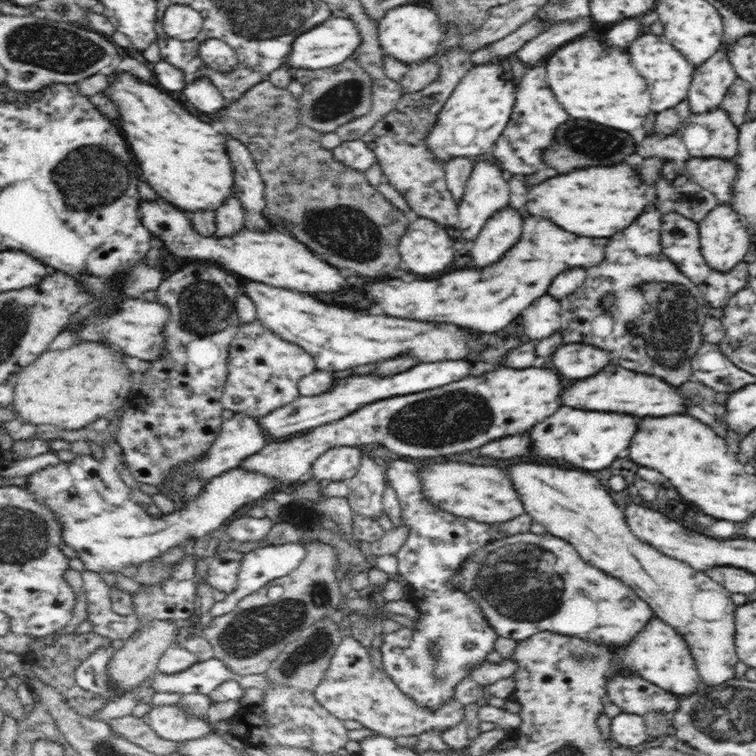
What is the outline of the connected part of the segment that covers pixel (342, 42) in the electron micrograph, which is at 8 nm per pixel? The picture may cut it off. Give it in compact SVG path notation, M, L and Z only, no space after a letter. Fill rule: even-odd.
M330 16L328 20L311 28L310 32L302 33L296 40L293 40L292 54L288 56L285 66L292 68L307 68L307 70L318 70L326 67L333 67L344 62L352 56L360 46L361 34L350 18Z

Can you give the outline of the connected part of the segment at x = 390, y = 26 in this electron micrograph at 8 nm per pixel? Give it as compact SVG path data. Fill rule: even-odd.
M400 6L390 10L378 23L378 42L383 53L392 55L404 63L425 61L437 54L443 40L444 27L431 8L424 6Z

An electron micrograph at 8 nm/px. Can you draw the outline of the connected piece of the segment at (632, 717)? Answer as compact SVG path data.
M621 712L612 719L610 728L611 738L618 742L619 746L640 746L649 738L644 719L637 714Z

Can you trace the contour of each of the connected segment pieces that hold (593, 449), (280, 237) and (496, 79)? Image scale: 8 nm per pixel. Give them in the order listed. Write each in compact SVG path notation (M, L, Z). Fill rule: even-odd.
M558 408L556 414L536 424L530 436L530 450L526 456L536 456L542 460L558 460L558 464L566 464L568 468L582 470L602 470L616 460L618 452L630 446L630 440L636 432L636 418L610 414L610 412L582 412L574 408ZM540 454L540 456L538 456Z
M160 198L156 202L146 202L142 199L142 204L139 206L139 219L144 228L162 240L174 256L191 262L192 260L214 262L220 268L228 272L236 272L254 282L264 282L278 288L292 288L308 294L336 292L336 290L342 290L346 284L346 280L340 276L340 272L334 266L318 260L314 254L308 252L304 244L280 232L254 232L254 230L242 228L238 234L224 236L224 238L200 236L194 230L192 220L186 218L186 212L176 210L172 204Z
M500 62L473 66L462 76L458 86L437 114L436 124L425 136L426 147L440 162L450 158L476 158L486 154L506 128L515 105L516 82L503 80Z

